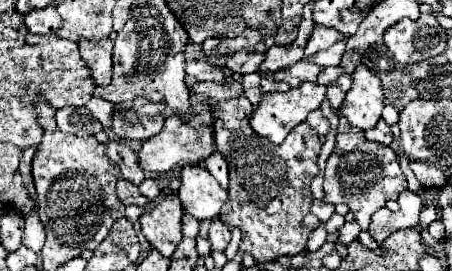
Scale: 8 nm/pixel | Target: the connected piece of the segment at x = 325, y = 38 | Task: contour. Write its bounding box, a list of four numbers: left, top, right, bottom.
[304,24,342,56]

